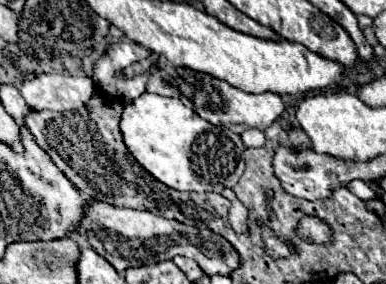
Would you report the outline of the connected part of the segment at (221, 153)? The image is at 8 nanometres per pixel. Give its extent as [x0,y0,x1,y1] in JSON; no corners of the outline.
[119,92,245,192]

